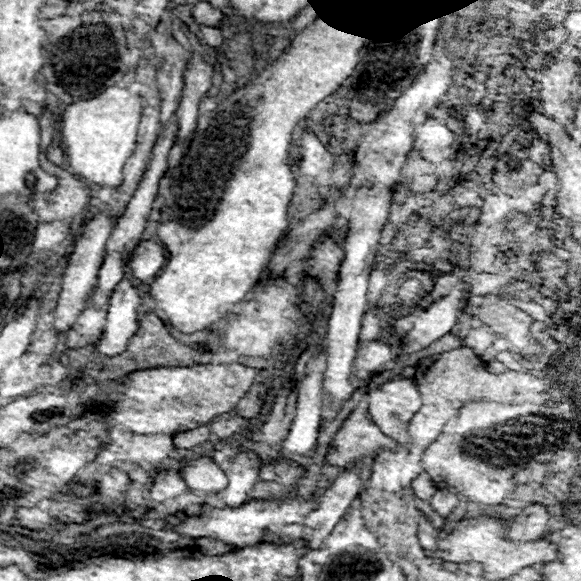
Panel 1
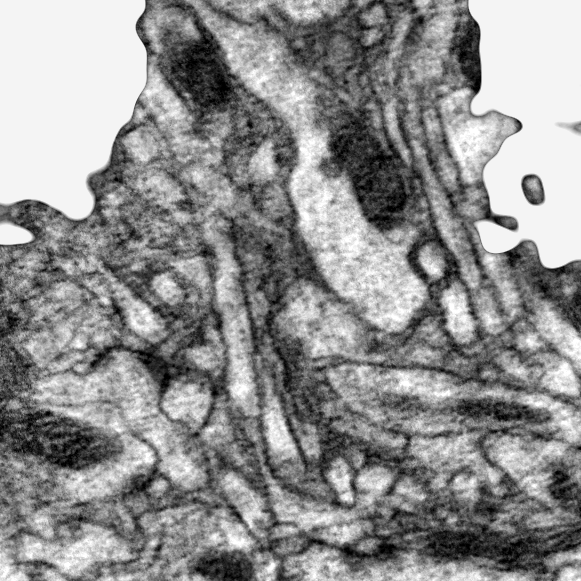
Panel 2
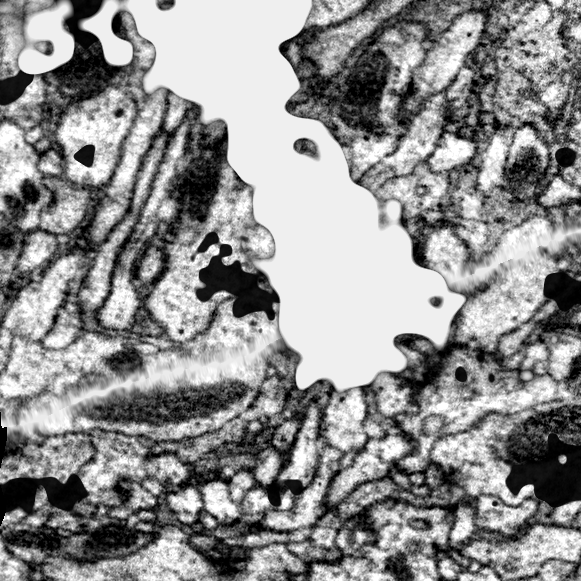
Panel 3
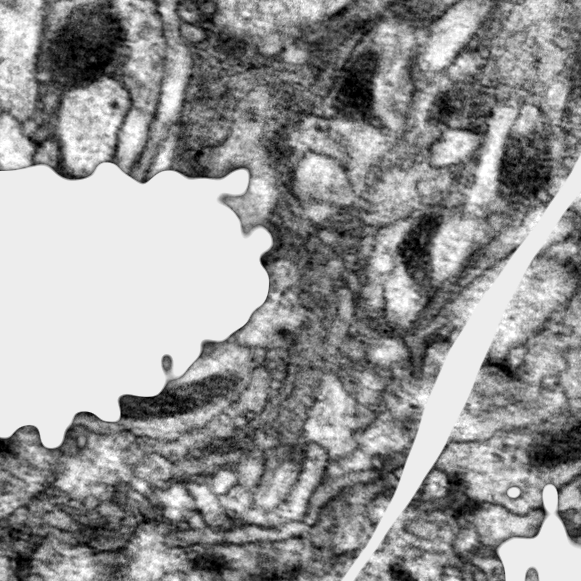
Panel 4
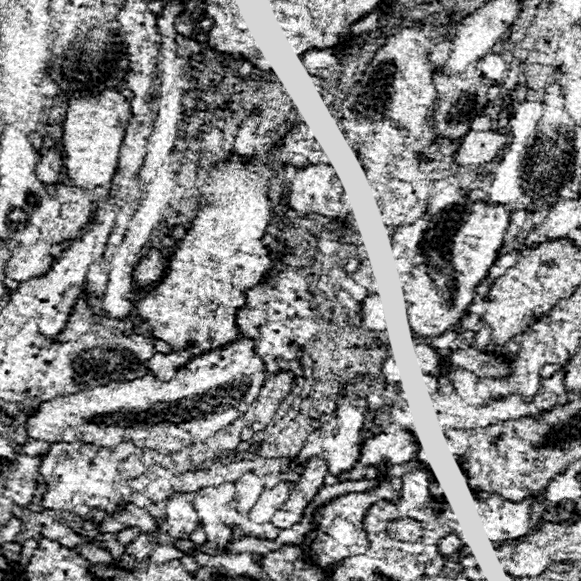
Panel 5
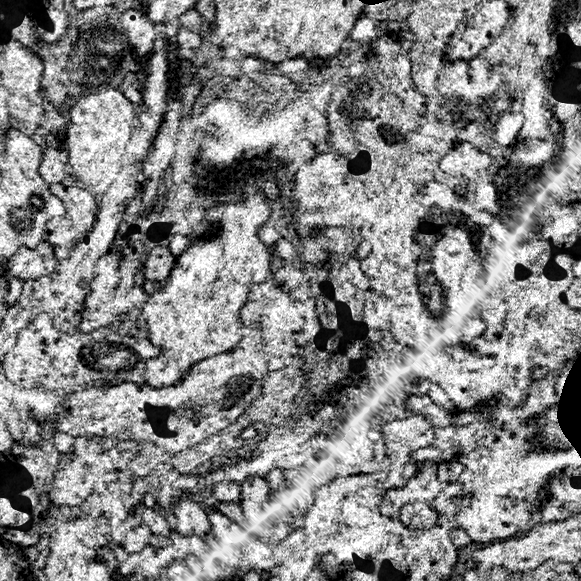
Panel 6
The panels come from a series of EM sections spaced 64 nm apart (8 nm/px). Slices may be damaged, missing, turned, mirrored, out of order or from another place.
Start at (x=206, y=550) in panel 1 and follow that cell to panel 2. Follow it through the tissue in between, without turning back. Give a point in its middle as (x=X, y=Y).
(x=373, y=544)

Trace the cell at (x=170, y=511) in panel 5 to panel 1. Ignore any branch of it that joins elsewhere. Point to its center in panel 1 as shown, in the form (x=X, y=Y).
(x=169, y=483)

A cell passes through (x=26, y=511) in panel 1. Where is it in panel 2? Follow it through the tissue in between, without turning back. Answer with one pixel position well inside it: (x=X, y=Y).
(x=538, y=518)

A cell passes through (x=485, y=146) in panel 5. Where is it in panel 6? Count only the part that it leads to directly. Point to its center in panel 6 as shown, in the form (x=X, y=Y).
(x=466, y=160)

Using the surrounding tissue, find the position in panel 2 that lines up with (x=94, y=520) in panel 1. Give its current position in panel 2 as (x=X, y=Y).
(x=486, y=520)

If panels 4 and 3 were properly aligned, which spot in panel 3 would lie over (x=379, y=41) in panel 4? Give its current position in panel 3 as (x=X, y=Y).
(x=386, y=52)

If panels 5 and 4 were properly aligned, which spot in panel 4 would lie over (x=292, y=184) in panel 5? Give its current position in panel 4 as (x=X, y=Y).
(x=295, y=173)

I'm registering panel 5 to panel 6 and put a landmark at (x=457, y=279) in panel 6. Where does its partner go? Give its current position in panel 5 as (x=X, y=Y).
(x=474, y=269)

